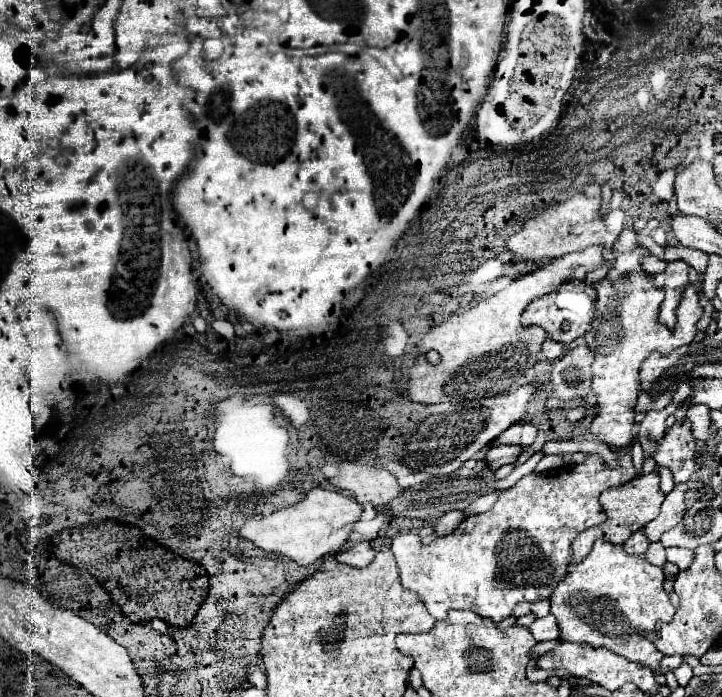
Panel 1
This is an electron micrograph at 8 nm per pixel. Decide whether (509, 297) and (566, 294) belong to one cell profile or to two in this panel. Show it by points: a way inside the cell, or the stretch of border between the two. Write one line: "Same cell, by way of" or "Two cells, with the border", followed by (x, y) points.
Two cells, with the border (524, 324), (522, 324), (521, 317), (530, 302), (540, 298), (540, 296), (554, 292), (567, 280), (570, 280)

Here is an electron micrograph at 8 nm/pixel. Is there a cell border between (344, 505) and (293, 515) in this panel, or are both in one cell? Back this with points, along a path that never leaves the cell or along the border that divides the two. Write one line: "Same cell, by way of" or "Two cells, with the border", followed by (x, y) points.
Same cell, by way of (318, 510)

